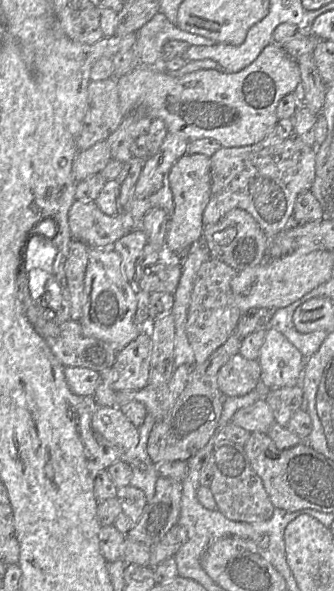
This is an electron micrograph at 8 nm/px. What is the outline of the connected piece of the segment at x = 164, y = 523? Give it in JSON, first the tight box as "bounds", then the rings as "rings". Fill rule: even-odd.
{"bounds":[125,478,182,548],"rings":[[[157,478],[155,495],[147,502],[139,521],[125,535],[150,548],[157,545],[178,523],[181,511],[182,482]]]}

